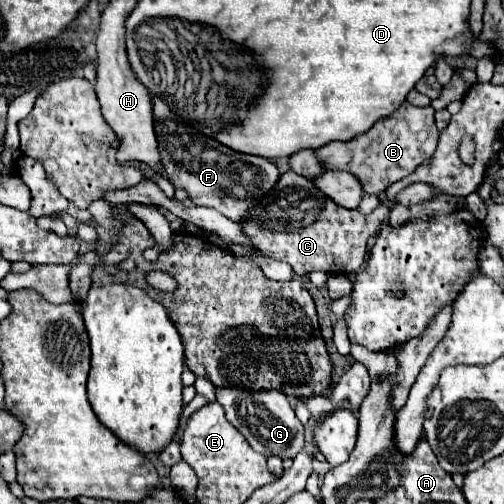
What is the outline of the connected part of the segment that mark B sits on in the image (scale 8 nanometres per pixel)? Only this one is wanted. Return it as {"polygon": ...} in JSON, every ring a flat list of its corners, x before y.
{"polygon":[[403,102,391,116,381,118,375,126,349,140,349,142,329,142,315,150,319,160,327,170,345,170,355,174,367,194,381,194,393,182,409,176,419,164,429,160,437,148,439,130,435,126,435,110,431,106,417,108,409,102]]}

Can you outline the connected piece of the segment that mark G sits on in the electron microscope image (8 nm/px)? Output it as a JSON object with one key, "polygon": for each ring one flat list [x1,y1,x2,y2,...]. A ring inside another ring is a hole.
{"polygon":[[217,388,217,402,225,408,227,420,247,438,255,452,263,456,279,456,281,460,293,458,305,444,303,438,303,424,297,420,295,412,289,406,289,398,279,392,263,392,251,394,249,390,231,390,231,388]]}

